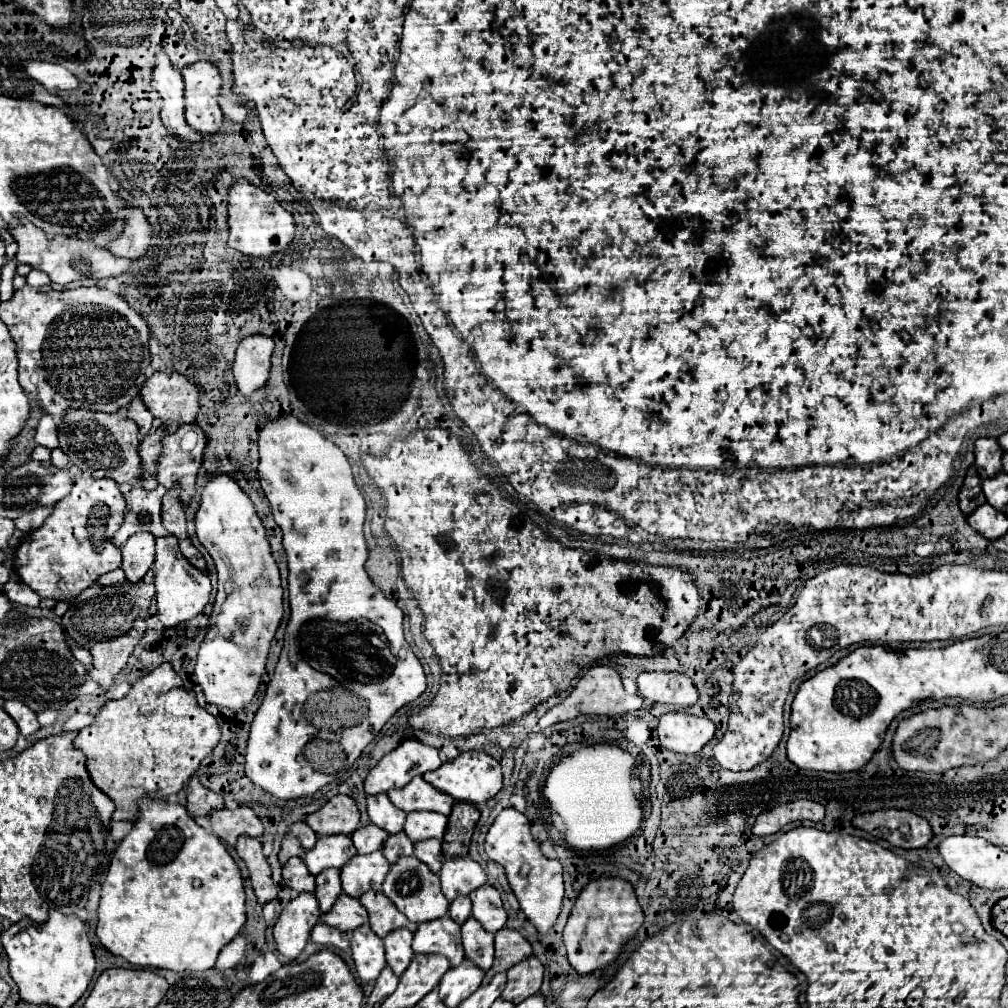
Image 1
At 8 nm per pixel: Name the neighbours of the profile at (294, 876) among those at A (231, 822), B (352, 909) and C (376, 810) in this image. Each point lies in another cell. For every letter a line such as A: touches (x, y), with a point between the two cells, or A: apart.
A: apart
B: apart
C: apart

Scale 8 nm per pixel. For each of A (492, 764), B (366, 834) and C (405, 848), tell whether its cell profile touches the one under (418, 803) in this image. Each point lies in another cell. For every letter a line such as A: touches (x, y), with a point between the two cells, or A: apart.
A: touches (438, 789)
B: apart
C: apart

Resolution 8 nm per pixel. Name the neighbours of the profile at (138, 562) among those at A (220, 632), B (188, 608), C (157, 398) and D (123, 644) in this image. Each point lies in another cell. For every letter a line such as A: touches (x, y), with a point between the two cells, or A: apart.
A: apart
B: touches (155, 551)
C: apart
D: apart

